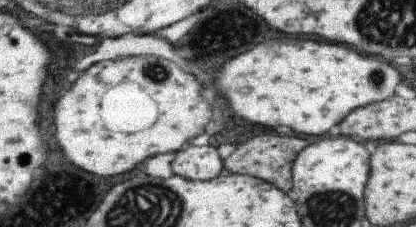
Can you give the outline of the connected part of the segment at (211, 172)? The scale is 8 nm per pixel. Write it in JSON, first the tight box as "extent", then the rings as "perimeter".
{"extent":[173,143,226,181],"perimeter":[[[216,143],[187,147],[183,151],[178,151],[177,159],[173,161],[173,169],[177,175],[195,181],[209,181],[226,172],[224,160],[219,157]]]}

